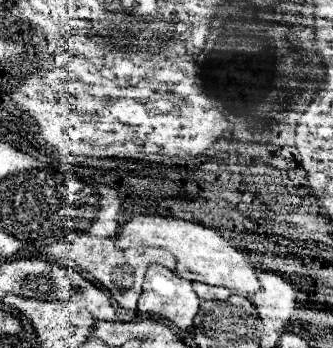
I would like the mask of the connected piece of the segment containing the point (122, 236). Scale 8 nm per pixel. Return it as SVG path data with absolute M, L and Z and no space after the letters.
M146 214L140 218L134 216L132 220L120 224L116 242L120 248L148 246L148 248L168 250L176 258L174 272L184 280L198 280L210 286L224 286L232 294L242 294L242 296L250 296L260 290L256 270L248 262L248 252L236 250L228 238L222 238L222 234L212 228L204 228L200 224L184 222L172 216Z

